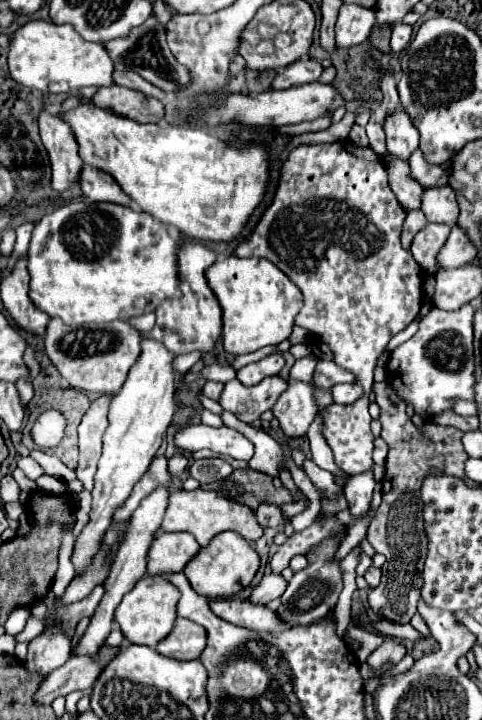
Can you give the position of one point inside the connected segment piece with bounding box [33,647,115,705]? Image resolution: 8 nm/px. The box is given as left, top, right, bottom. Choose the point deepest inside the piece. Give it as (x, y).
(79, 672)

